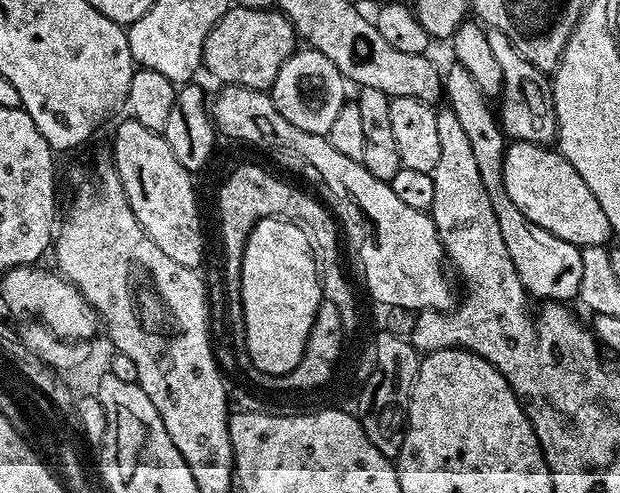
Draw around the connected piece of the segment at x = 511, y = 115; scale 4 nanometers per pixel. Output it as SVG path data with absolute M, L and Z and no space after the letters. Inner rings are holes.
M489 30L488 40L490 41L490 49L494 49L494 57L498 57L498 65L502 65L504 90L502 92L502 98L498 103L498 106L500 106L500 109L498 107L498 120L505 136L509 140L519 141L521 143L555 144L558 139L556 104L552 101L552 88L549 80L546 78L545 72L540 71L534 65L530 65L530 61L526 61L522 57L522 53L518 53L518 49L514 49L514 45L508 40L506 33Z

